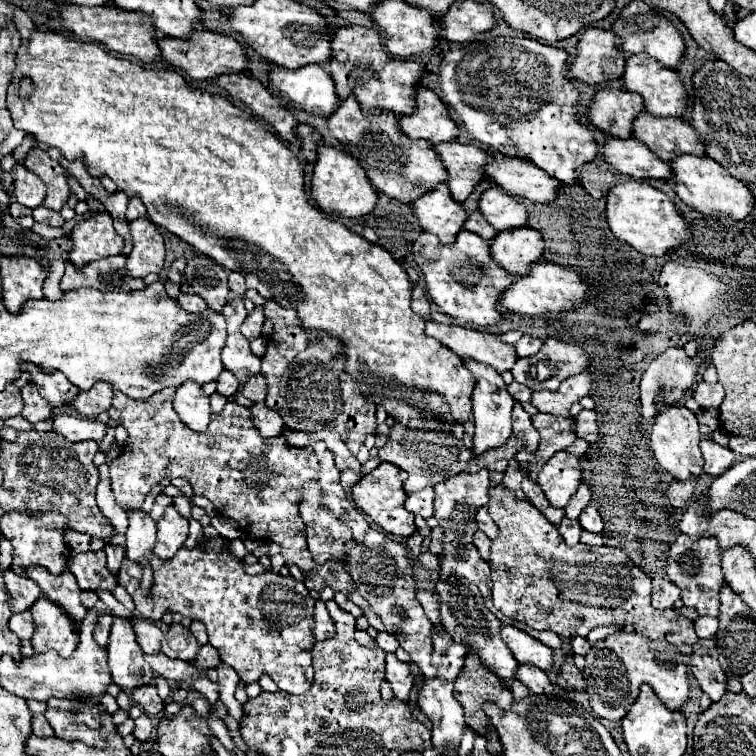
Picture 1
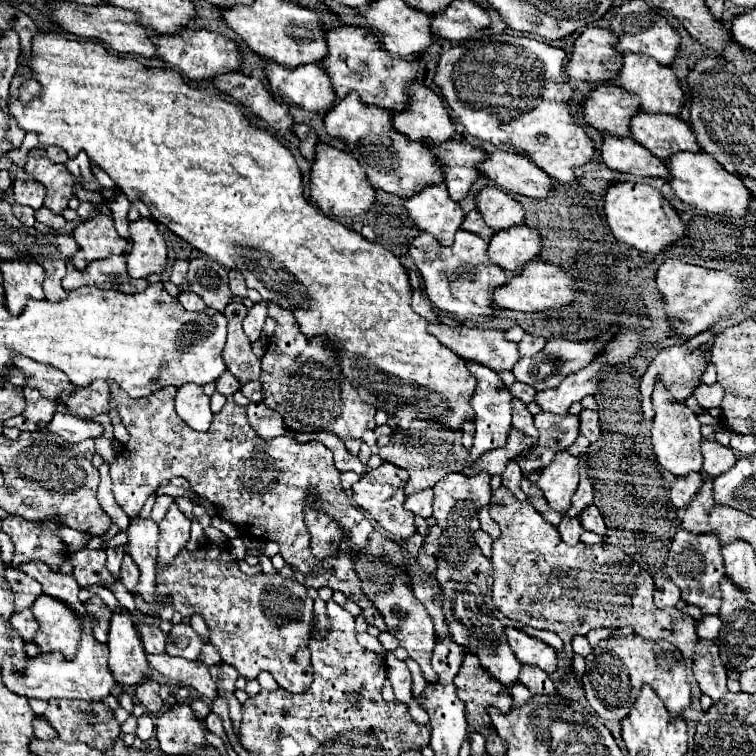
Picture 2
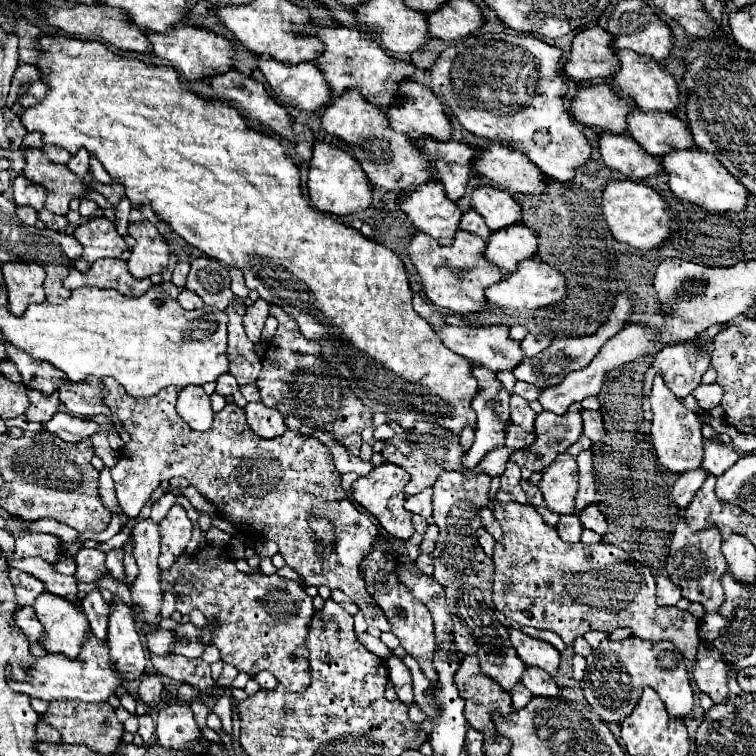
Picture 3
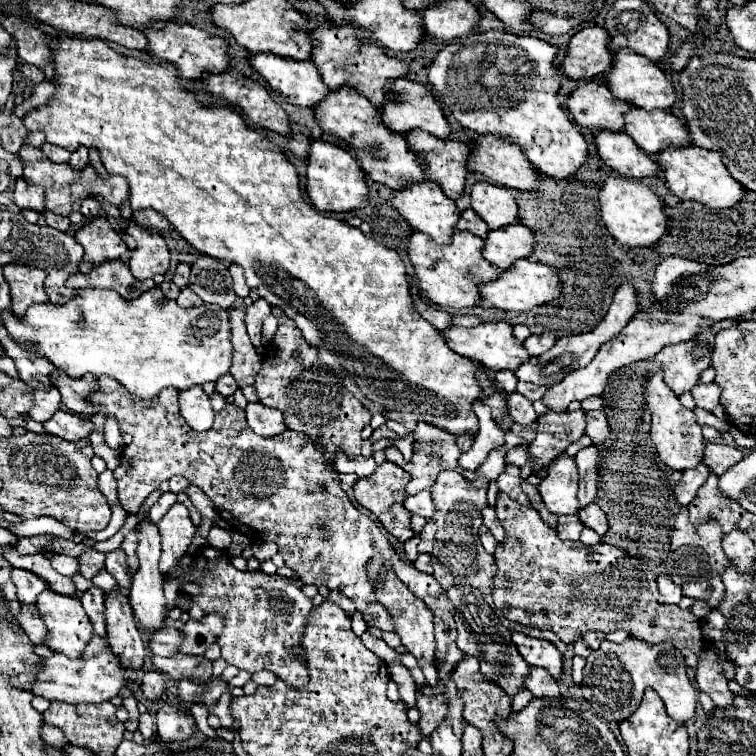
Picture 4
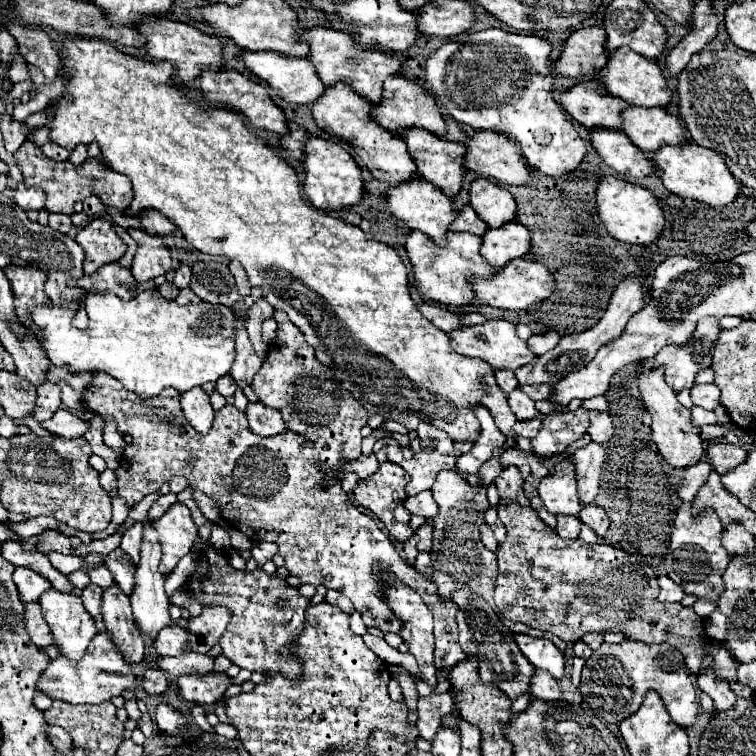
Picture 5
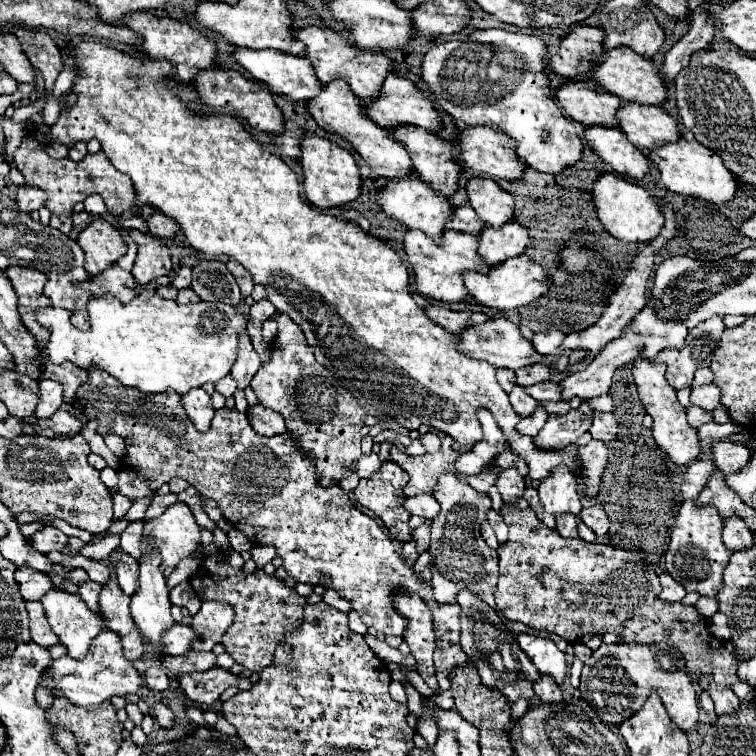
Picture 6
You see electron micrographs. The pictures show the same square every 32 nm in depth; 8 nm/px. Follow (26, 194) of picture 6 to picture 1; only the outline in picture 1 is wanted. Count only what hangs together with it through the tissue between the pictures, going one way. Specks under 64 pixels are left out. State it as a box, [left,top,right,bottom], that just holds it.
[14,164,46,208]

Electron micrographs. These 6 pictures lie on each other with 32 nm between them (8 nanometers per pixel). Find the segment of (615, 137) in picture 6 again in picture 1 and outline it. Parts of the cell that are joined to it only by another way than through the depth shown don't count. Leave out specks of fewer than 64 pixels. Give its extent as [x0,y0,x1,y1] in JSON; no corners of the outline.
[604,136,672,178]

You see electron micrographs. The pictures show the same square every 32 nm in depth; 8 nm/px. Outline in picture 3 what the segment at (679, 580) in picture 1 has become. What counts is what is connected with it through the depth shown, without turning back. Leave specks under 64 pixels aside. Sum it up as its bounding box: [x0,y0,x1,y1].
[666,518,728,612]

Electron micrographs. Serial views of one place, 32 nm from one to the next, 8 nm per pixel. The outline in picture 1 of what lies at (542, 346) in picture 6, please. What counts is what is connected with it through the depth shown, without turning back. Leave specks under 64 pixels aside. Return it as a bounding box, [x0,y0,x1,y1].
[514,336,542,358]

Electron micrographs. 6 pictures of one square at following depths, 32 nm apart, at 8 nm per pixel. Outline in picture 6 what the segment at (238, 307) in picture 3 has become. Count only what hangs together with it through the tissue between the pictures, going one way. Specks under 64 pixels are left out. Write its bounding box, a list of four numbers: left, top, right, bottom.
[232,332,260,388]

